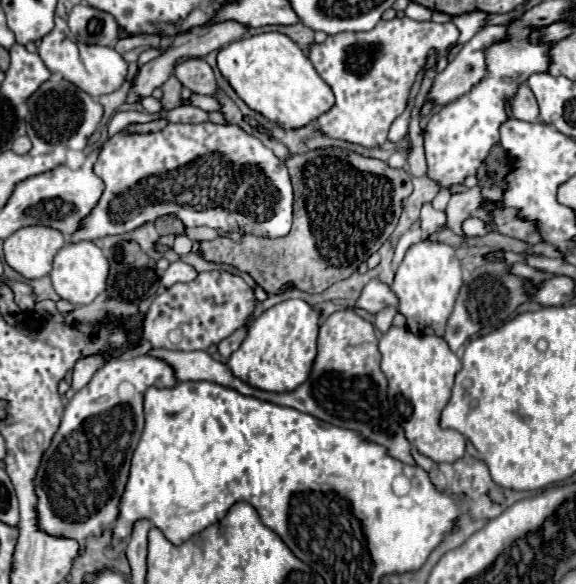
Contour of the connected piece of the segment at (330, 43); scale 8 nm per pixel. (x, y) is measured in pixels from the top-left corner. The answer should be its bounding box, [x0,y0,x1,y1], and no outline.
[308,17,460,149]

